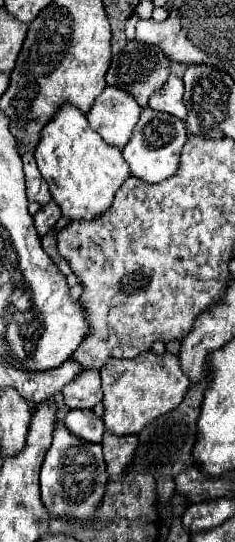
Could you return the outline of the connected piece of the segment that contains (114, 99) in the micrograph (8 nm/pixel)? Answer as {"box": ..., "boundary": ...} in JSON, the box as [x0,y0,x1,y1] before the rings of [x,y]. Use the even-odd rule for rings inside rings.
{"box":[87,85,141,147],"boundary":[[[107,85],[89,109],[87,121],[109,145],[125,147],[135,123],[139,121],[139,111],[141,107],[133,95]]]}

